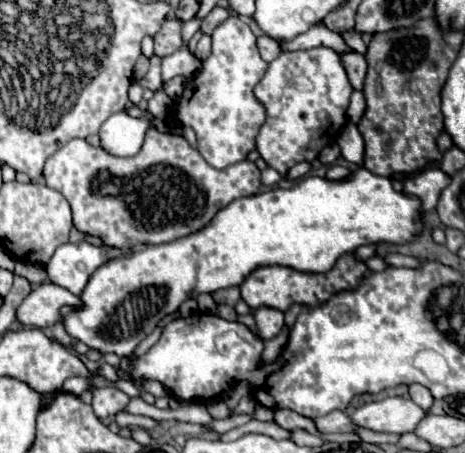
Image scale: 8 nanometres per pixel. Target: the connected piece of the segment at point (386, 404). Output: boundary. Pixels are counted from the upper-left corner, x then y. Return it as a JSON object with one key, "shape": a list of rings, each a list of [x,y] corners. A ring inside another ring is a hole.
{"shape":[[[385,398],[379,402],[369,402],[351,412],[357,426],[375,430],[375,432],[395,432],[405,434],[413,432],[417,424],[427,416],[413,400],[405,398]]]}

